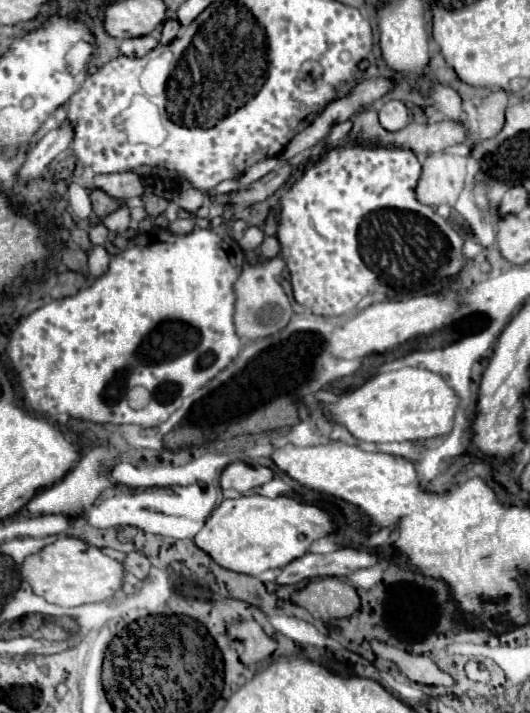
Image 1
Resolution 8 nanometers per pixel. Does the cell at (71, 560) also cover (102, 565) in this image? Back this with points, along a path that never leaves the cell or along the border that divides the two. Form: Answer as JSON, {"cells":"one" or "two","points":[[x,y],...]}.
{"cells":"one","points":[[87,562]]}

